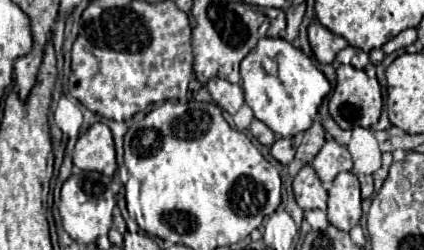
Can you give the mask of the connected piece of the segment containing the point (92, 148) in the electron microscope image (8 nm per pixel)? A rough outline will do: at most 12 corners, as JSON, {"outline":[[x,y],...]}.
{"outline":[[93,123],[77,141],[73,163],[113,177],[111,129]]}

